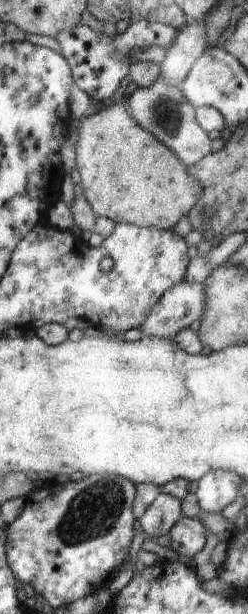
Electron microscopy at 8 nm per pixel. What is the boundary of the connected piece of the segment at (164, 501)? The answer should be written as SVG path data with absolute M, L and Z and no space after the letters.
M160 491L158 497L148 506L145 514L138 520L148 537L162 537L169 533L174 524L183 516L181 500Z

